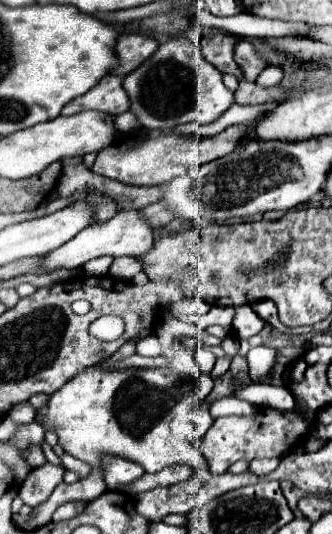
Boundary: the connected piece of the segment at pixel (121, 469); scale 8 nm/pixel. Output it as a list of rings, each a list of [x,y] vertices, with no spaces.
[[[106,456],[102,466],[102,478],[110,490],[118,490],[122,484],[130,484],[144,474],[144,468],[128,458]]]

